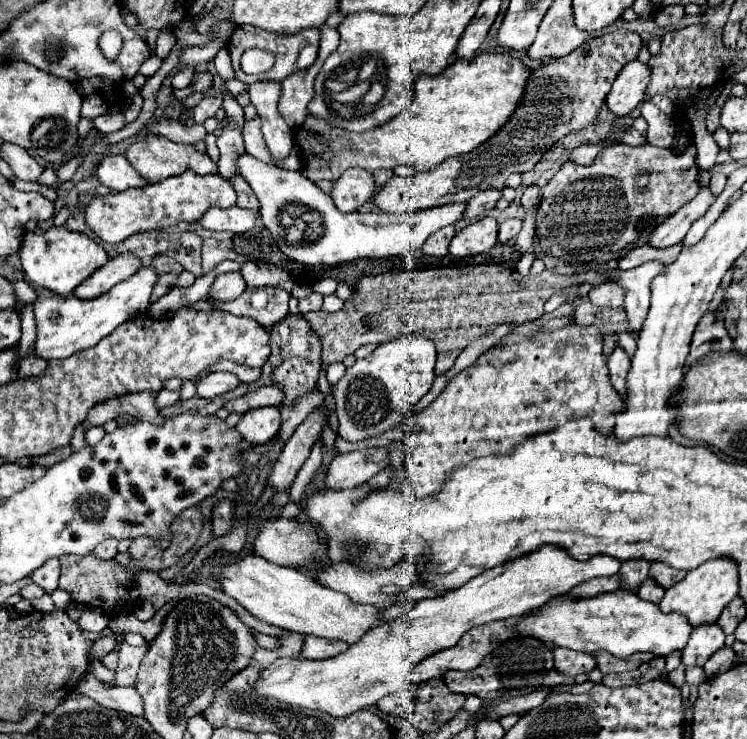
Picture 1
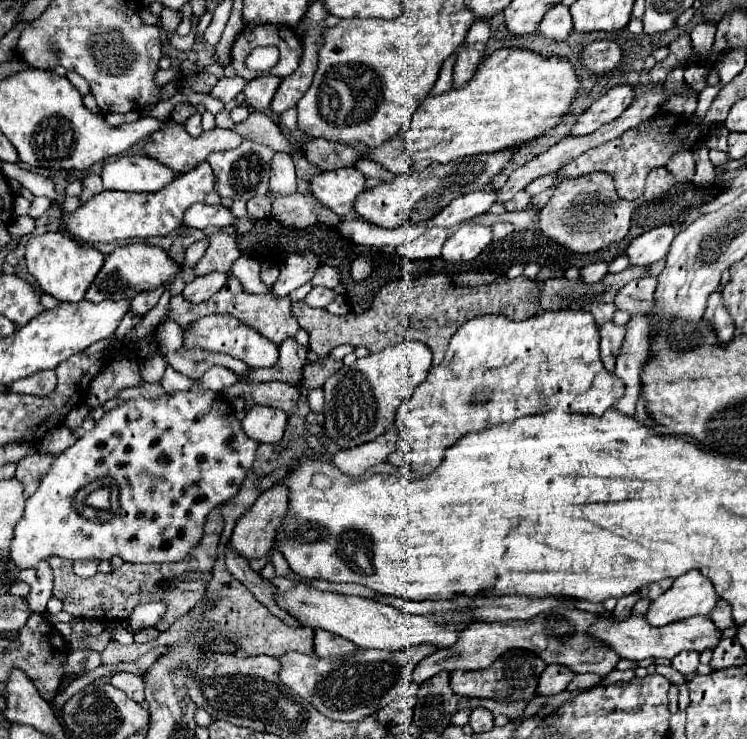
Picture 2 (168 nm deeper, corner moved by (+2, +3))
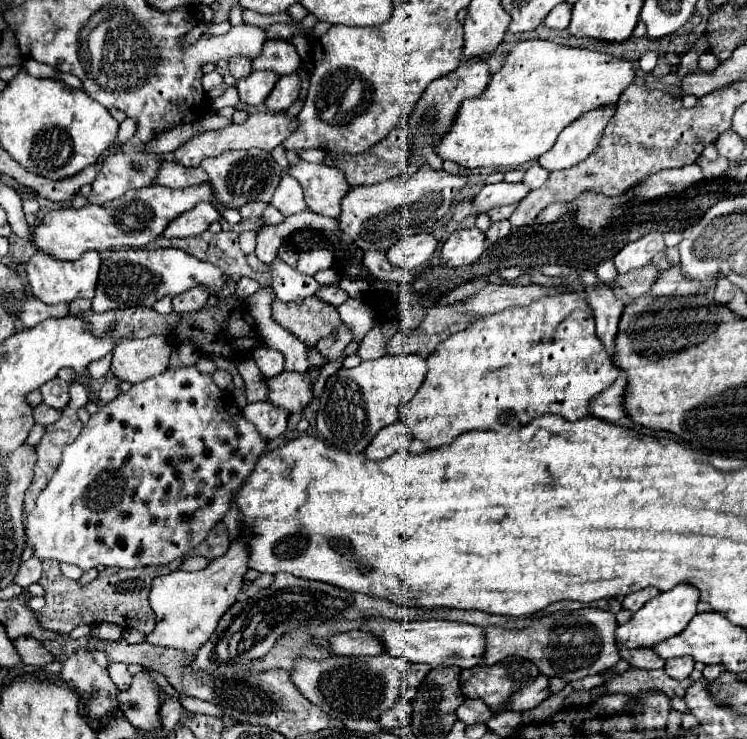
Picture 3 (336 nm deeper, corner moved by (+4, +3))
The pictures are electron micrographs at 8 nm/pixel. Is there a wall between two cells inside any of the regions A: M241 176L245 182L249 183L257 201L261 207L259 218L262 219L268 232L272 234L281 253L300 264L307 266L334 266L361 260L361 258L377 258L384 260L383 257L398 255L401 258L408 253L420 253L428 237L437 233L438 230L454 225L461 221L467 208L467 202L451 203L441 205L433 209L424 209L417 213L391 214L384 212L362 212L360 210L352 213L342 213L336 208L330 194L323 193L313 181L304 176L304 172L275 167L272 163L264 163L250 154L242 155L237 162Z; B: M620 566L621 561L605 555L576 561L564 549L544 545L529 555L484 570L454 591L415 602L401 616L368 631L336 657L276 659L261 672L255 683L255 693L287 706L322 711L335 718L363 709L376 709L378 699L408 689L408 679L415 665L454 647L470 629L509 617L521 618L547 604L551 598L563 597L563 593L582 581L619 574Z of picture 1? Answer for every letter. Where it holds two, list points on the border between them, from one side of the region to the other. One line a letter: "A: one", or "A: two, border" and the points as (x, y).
A: one
B: one

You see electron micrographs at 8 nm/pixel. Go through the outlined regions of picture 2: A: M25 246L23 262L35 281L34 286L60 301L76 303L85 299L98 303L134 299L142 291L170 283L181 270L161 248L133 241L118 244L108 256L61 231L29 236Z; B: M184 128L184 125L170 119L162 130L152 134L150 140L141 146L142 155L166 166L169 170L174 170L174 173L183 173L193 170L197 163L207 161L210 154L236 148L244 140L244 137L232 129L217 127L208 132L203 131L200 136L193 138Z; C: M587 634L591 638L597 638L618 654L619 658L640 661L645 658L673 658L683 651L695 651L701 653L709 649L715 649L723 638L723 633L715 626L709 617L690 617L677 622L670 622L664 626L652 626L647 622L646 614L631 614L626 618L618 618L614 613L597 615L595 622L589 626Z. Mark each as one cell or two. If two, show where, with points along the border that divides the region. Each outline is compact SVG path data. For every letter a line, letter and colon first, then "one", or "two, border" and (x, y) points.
A: two, border (105, 256), (101, 267), (85, 290), (84, 298)
B: one
C: one

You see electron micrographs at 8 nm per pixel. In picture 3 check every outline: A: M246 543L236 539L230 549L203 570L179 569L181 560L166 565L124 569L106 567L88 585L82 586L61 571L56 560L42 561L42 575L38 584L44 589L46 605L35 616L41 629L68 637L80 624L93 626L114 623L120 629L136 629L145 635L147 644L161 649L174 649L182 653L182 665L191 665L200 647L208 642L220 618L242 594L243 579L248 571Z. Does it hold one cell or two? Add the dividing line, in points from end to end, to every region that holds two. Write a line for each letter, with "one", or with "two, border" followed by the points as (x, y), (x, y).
A: two, border (178, 569), (160, 574), (151, 583), (148, 603), (155, 616), (155, 623), (145, 635)

